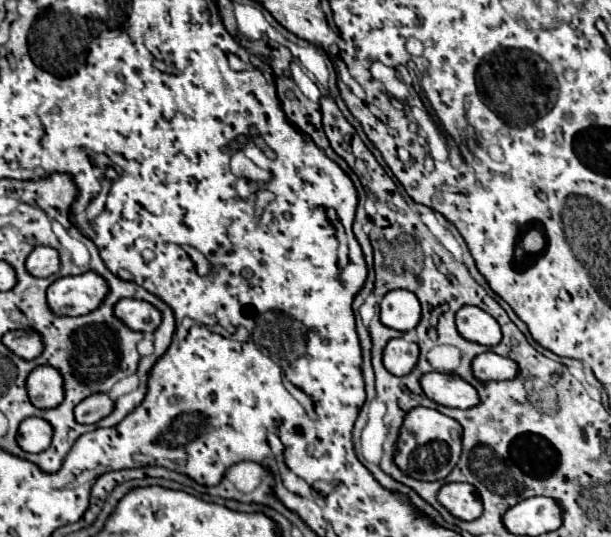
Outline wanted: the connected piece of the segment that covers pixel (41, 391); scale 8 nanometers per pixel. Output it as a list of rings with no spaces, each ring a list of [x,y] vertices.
[[[33,368],[25,380],[29,402],[35,408],[55,408],[63,402],[63,380],[55,368]]]

